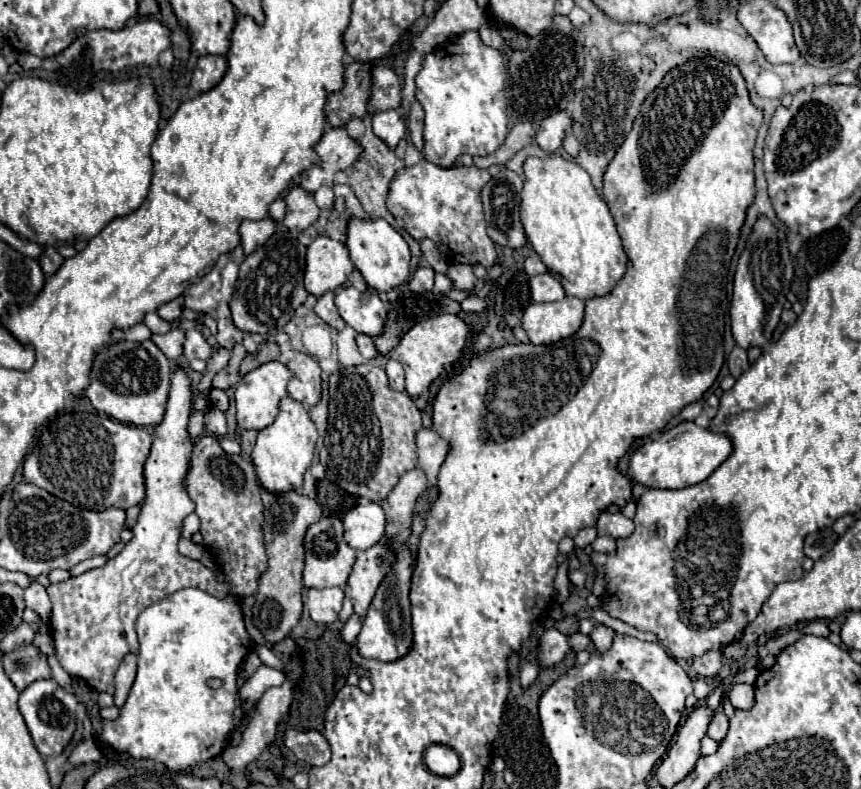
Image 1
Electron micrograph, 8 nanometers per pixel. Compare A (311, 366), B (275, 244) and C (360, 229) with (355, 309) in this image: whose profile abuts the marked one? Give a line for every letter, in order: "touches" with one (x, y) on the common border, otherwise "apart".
A: apart
B: apart
C: touches (375, 291)

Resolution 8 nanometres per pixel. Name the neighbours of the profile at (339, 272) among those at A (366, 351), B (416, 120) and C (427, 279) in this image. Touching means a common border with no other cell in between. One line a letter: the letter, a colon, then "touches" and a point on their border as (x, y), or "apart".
A: apart
B: apart
C: apart

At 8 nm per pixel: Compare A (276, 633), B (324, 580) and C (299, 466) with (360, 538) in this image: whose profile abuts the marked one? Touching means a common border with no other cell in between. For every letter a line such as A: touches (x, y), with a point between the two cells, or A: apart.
A: apart
B: touches (343, 536)
C: apart

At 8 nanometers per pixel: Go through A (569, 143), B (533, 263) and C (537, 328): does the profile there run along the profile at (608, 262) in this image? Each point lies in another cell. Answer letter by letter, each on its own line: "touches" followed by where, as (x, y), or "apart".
A: touches (566, 156)
B: touches (541, 260)
C: touches (575, 297)

